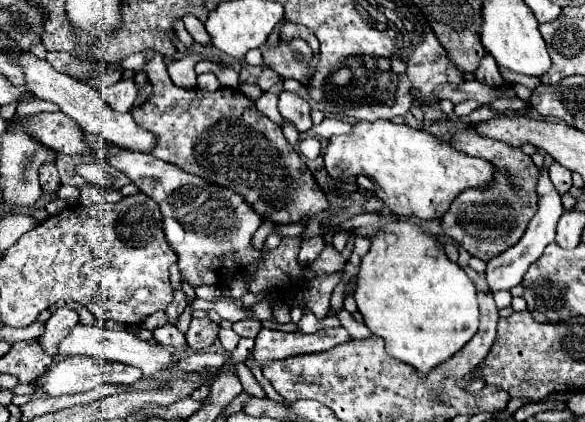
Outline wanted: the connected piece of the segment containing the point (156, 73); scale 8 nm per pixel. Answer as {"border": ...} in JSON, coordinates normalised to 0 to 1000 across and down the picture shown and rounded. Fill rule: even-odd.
{"border":[[[246,123],[222,128],[205,147],[205,166],[243,166],[263,204],[256,237],[229,256],[226,275],[232,294],[274,322],[274,351],[263,360],[267,374],[407,455],[448,521],[499,531],[564,498],[557,455],[485,327],[482,303],[451,275],[414,218],[397,209],[376,209],[362,223],[338,209],[315,213],[291,190],[270,123],[256,142],[250,142]]]}

